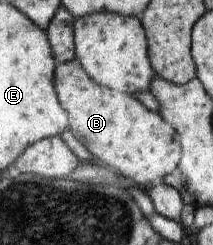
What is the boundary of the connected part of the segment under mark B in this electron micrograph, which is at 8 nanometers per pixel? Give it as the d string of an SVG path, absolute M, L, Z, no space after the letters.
M78 58L58 65L57 97L70 111L70 131L92 153L93 161L109 166L138 186L158 183L178 167L182 147L174 127L134 96L106 88L88 77Z

